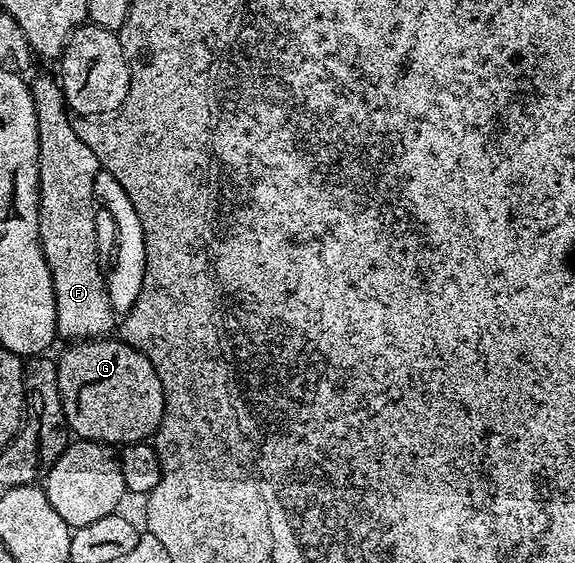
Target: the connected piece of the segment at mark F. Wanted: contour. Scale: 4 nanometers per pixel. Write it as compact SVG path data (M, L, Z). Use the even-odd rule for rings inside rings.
M38 76L32 80L30 84L30 93L34 99L36 106L36 130L38 131L38 225L40 226L40 242L42 243L42 253L48 262L48 270L52 274L52 286L56 294L56 326L58 327L58 336L66 339L66 342L77 342L79 340L97 340L106 338L111 335L110 332L116 328L116 313L110 308L109 294L106 289L106 275L104 264L98 260L97 244L96 244L96 203L94 201L93 183L96 174L100 169L96 154L92 154L92 150L88 150L88 146L84 146L84 142L80 142L80 134L76 134L74 129L74 120L72 113L66 106L66 95L62 93L61 83L57 79L54 80L50 76Z

